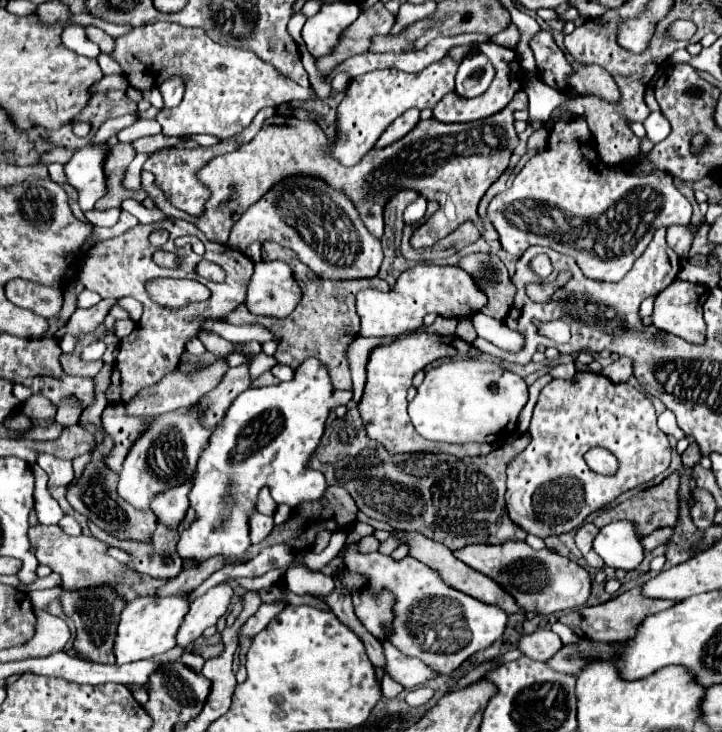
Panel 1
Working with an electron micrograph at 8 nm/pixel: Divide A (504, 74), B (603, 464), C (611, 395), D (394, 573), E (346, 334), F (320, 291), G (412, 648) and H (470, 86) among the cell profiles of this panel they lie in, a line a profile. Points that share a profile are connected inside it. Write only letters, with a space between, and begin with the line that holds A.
A
B
C
D G
E F
H

